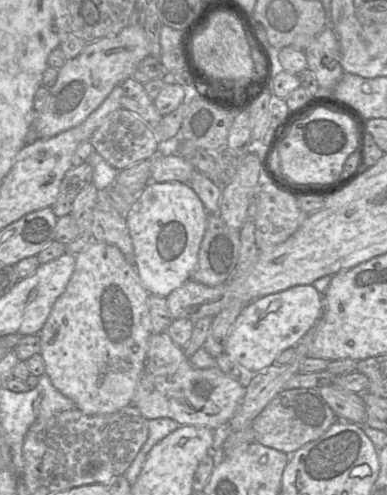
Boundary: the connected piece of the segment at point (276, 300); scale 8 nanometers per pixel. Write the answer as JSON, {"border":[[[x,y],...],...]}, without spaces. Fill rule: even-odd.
{"border":[[[298,285],[248,303],[227,336],[224,352],[244,368],[259,373],[276,364],[280,354],[296,345],[323,313],[323,295],[311,285]]]}

